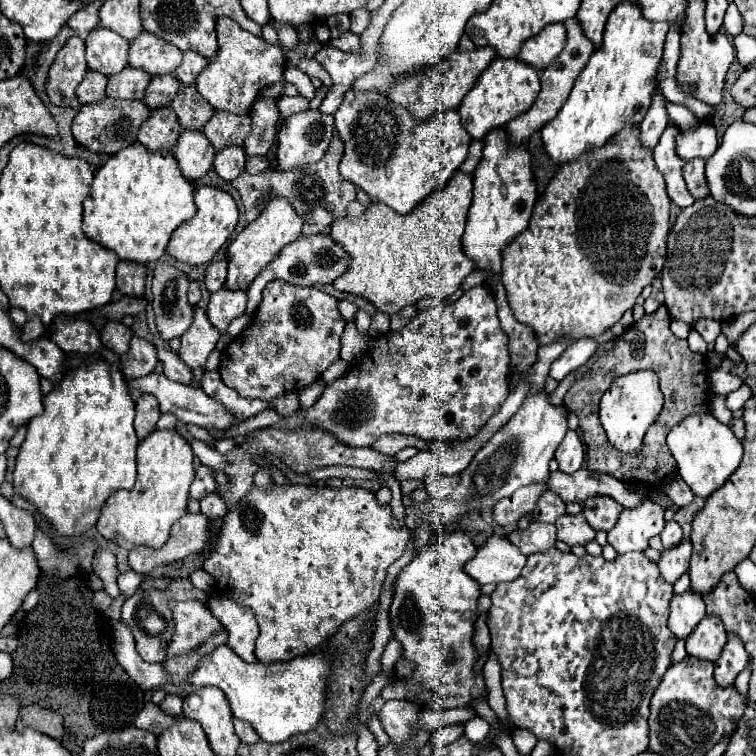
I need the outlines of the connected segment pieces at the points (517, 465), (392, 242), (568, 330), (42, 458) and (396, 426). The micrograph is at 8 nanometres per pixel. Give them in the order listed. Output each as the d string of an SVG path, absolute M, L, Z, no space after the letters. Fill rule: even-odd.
M544 390L536 396L528 396L522 408L476 452L470 466L460 474L460 484L448 500L444 500L442 510L434 510L424 516L422 524L414 530L416 550L428 542L432 534L446 534L458 522L458 518L470 510L492 508L500 498L510 496L520 486L548 480L548 462L562 438L568 432L568 408L564 404L552 404L550 394Z
M458 170L450 182L432 192L412 212L398 214L386 204L372 202L362 216L344 216L332 224L330 236L346 248L352 262L334 288L368 298L380 312L396 314L420 298L452 296L474 270L474 260L464 254L462 232L472 202L472 174Z
M628 128L628 132L620 132L620 136L616 136L616 140L608 140L608 144L604 144L604 148L596 148L596 152L584 152L584 156L578 156L576 160L572 160L572 164L564 164L564 168L558 168L556 174L550 178L544 194L534 204L528 228L504 246L504 250L502 250L502 284L506 288L508 304L512 308L514 318L518 322L530 326L536 332L540 346L550 344L560 336L586 338L586 336L602 334L612 324L616 324L626 310L630 310L636 304L636 298L640 296L642 288L648 286L660 274L664 260L666 260L668 232L670 232L670 200L668 200L668 194L664 188L664 178L660 176L660 170L656 168L656 164L652 160L652 150L646 150L640 144L640 130Z
M98 360L90 366L70 370L44 398L44 412L28 422L26 440L20 446L14 468L16 494L30 500L52 526L64 534L82 534L98 522L100 508L116 490L130 490L136 482L136 446L134 432L134 400L118 364Z
M474 286L456 302L420 310L402 330L382 334L360 364L326 384L300 428L330 432L352 448L372 446L384 434L470 440L508 398L508 342L490 288Z

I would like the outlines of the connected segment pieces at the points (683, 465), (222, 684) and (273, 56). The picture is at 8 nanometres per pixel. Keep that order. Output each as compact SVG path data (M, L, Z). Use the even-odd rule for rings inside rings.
M710 412L686 416L680 424L676 424L676 428L668 432L666 444L678 464L678 474L700 498L708 498L714 490L718 490L742 460L742 442Z
M216 646L210 654L202 656L198 666L194 668L192 674L186 676L186 682L192 686L216 686L220 688L232 708L232 714L240 720L246 720L254 726L254 730L260 734L264 742L284 742L294 734L308 732L312 730L318 720L324 714L324 700L326 700L326 686L328 686L328 676L330 676L330 662L328 654L306 654L288 662L276 662L276 664L246 664L232 652L230 646Z
M218 18L218 52L210 58L204 72L196 80L196 90L206 98L216 110L226 110L232 114L248 114L252 102L260 90L282 80L286 58L280 46L266 42L262 36L254 36L240 28L232 18Z

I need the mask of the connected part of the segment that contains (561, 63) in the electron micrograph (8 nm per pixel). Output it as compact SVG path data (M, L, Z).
M576 18L568 20L568 24L564 24L564 28L568 28L568 46L564 46L564 52L560 52L560 56L556 60L552 60L552 64L548 64L548 68L540 70L542 90L540 90L540 96L536 96L536 104L532 104L532 108L528 112L524 112L524 116L518 116L516 120L512 120L512 124L506 124L510 138L516 142L526 142L536 128L542 128L546 122L550 122L556 116L556 112L562 108L564 100L570 94L576 76L580 74L580 70L588 62L590 54L594 52L594 44L584 36Z

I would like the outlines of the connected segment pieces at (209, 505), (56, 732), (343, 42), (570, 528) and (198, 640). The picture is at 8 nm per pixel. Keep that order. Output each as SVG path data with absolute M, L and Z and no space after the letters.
M216 492L208 494L206 498L202 498L200 506L202 506L200 512L204 512L208 518L222 518L226 514L226 510L228 510L224 498L220 498Z
M24 706L20 710L20 718L18 718L18 724L16 728L34 728L42 734L48 734L56 740L62 738L64 734L64 728L62 728L62 716L58 712L52 712L52 710L44 710L40 706Z
M344 32L338 38L332 38L326 42L326 46L342 50L342 52L358 52L360 50L360 38L354 32Z
M564 514L554 524L556 524L556 530L558 530L558 540L566 542L568 546L576 546L576 544L584 546L590 540L594 540L594 536L596 536L594 528L588 526L588 522L582 514L578 514L578 516Z
M172 600L170 608L174 614L176 632L168 648L168 658L198 648L210 634L222 628L220 620L212 616L212 612L208 612L208 608L198 600L188 602Z

